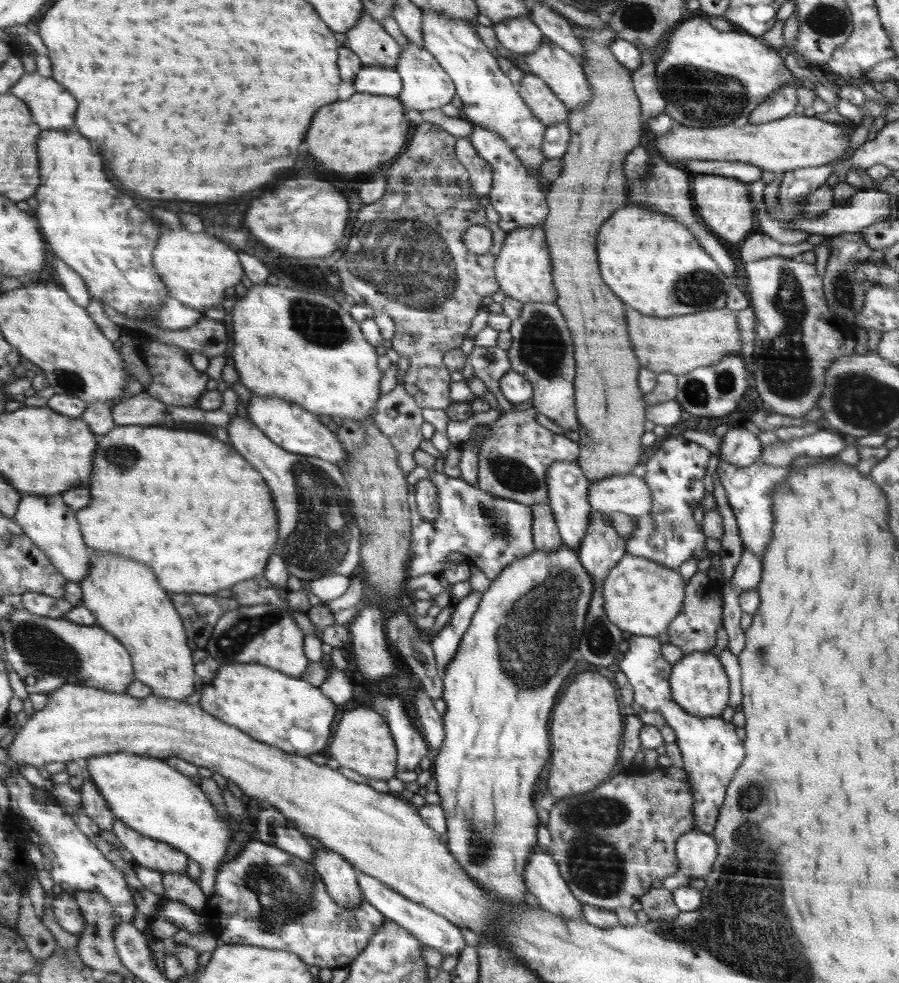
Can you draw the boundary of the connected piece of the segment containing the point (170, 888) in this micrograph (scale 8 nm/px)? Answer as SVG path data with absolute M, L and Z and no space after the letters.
M165 873L165 896L168 899L179 900L189 904L199 912L211 904L210 898L204 892L200 881L194 880L187 873Z

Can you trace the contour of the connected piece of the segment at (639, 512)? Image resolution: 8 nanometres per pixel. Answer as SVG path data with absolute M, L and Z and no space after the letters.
M633 474L608 475L589 483L588 504L605 515L623 512L637 518L651 511L651 490L642 477Z

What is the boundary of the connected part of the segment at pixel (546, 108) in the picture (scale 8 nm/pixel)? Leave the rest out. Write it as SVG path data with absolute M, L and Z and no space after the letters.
M526 73L517 83L519 94L528 108L548 127L558 123L566 123L567 104L559 99L556 92L536 73Z

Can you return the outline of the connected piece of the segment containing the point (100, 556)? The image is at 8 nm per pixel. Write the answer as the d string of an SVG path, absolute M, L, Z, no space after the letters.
M95 551L92 557L90 574L83 582L86 607L96 613L99 618L98 624L115 634L118 639L127 645L135 661L137 680L152 686L155 695L175 700L186 701L197 693L199 685L199 674L194 662L194 651L188 644L187 625L184 624L183 616L170 596L168 590L160 586L160 580L152 566L132 560L118 553L106 553L106 551Z

